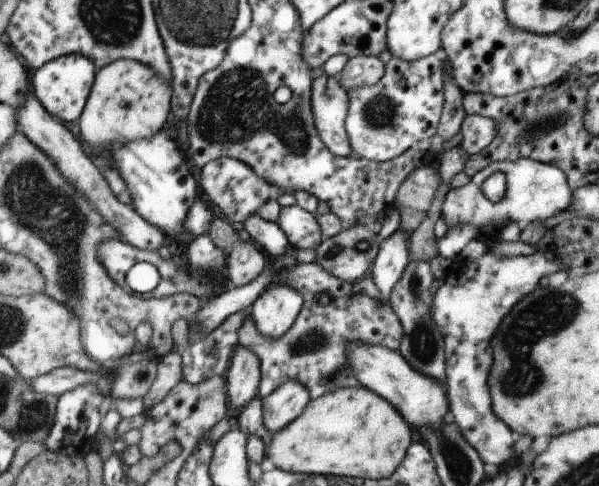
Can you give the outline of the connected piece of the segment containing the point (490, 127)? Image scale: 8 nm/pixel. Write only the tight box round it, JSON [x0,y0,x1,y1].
[459,115,496,155]

